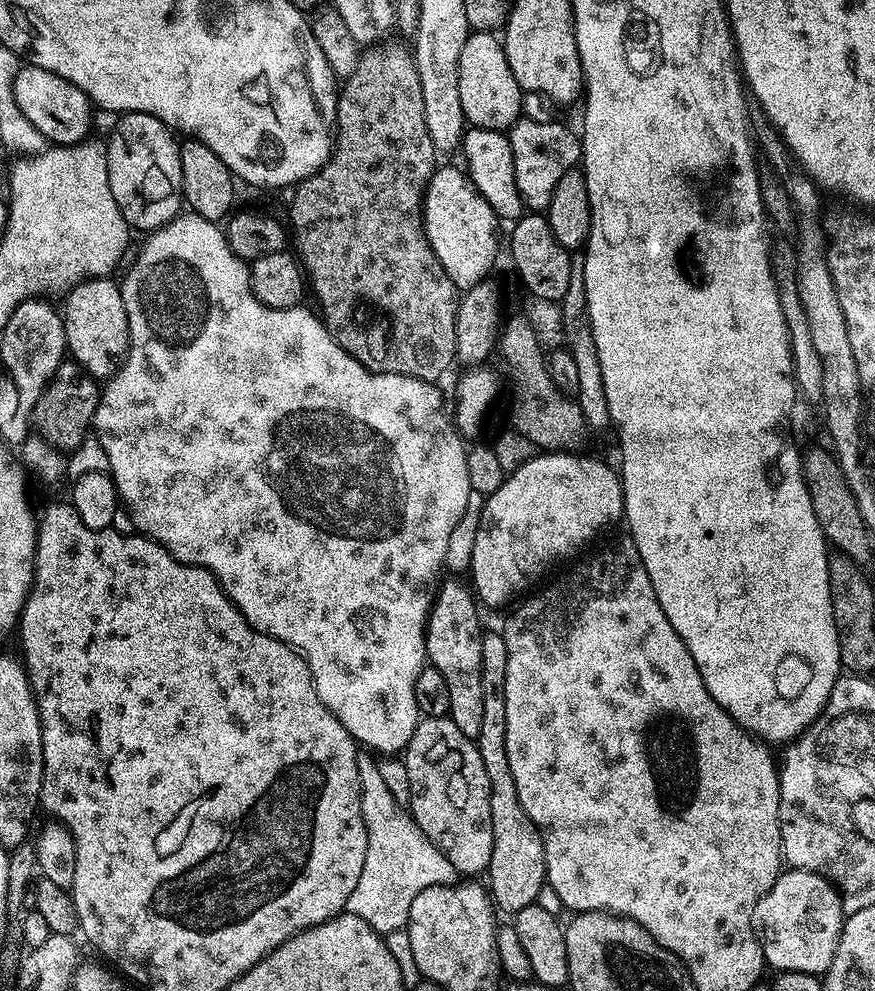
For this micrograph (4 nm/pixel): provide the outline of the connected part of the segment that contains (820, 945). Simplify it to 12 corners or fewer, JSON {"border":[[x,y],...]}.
{"border":[[787,869],[755,907],[764,961],[823,975],[846,919],[839,892]]}

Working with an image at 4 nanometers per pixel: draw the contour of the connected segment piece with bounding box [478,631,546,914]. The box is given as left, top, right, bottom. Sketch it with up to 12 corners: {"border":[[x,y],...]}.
{"border":[[503,635],[482,636],[478,747],[490,778],[486,888],[501,913],[540,900],[540,832],[506,758]]}

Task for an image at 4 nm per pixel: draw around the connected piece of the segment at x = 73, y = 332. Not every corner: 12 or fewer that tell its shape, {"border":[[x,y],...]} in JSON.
{"border":[[83,280],[63,300],[71,359],[111,376],[128,352],[119,283]]}

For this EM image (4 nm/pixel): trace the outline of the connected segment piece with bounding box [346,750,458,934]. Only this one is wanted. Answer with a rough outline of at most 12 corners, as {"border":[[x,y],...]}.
{"border":[[356,754],[366,862],[346,911],[385,934],[450,858]]}

